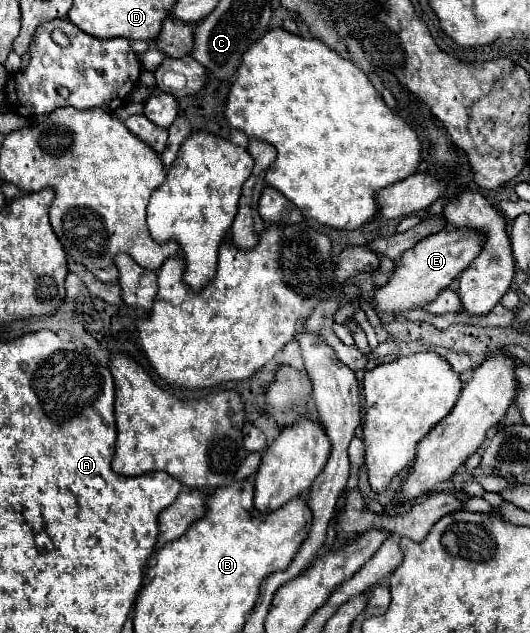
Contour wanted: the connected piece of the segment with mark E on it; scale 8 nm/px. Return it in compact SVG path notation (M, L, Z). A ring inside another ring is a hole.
M438 231L420 243L416 243L412 249L404 251L398 259L390 279L386 285L378 287L372 295L372 309L378 315L392 315L396 321L404 321L400 315L404 311L410 311L414 307L426 307L432 303L440 291L444 291L480 253L484 235L474 231Z

